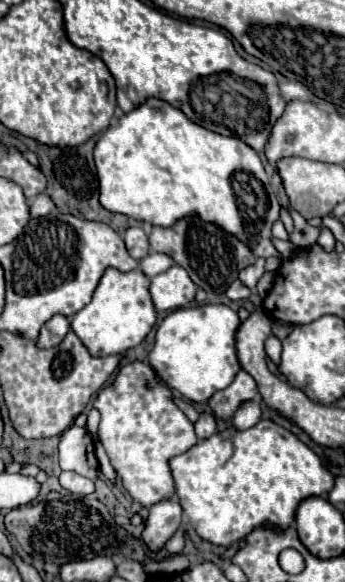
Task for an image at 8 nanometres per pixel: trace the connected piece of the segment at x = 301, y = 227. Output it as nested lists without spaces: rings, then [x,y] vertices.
[[[291,210],[291,218],[295,222],[295,230],[290,235],[290,241],[297,246],[297,248],[307,248],[307,246],[313,246],[317,236],[319,236],[319,228],[313,228],[301,214],[293,212]]]

